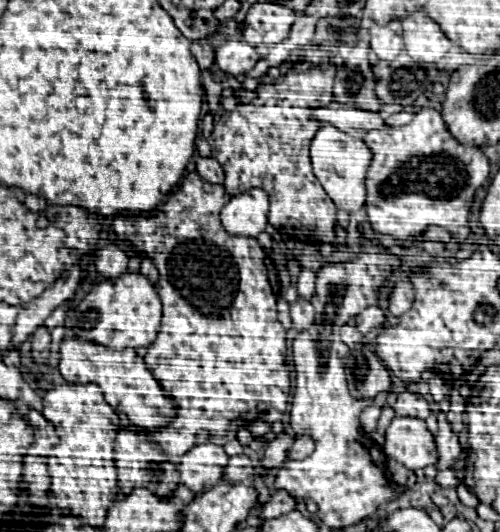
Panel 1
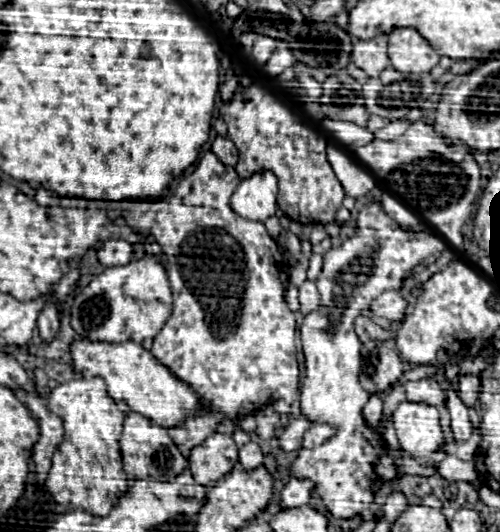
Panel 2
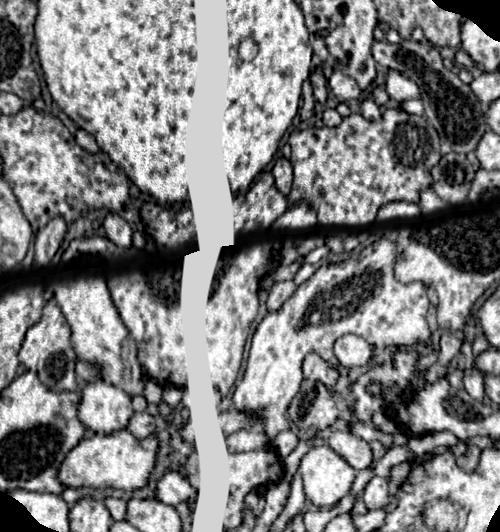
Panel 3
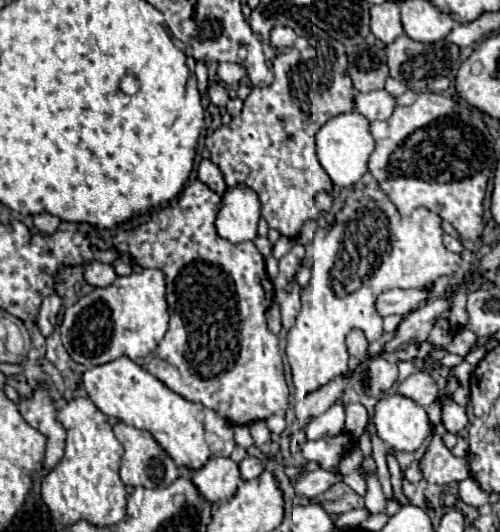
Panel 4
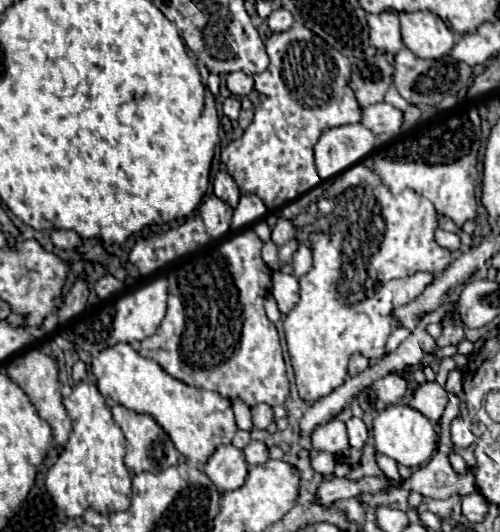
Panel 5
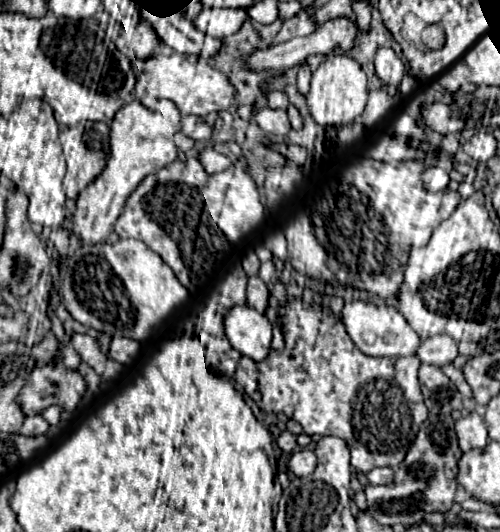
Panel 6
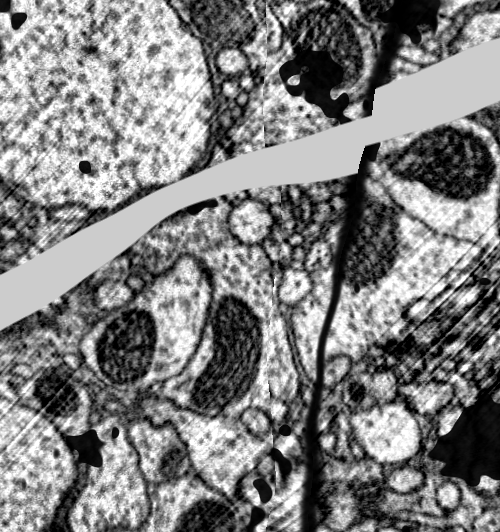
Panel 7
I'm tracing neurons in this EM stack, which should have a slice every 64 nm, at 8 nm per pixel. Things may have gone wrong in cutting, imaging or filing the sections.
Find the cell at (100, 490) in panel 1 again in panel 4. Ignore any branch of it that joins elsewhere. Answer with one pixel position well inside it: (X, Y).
(87, 486)

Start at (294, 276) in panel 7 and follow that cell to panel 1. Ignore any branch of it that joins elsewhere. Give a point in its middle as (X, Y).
(302, 313)

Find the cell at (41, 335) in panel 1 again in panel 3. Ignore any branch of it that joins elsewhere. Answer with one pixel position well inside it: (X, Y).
(46, 243)

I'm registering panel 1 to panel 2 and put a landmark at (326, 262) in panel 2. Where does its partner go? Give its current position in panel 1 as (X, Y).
(317, 273)

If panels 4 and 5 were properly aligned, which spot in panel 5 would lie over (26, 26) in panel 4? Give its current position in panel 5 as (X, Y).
(35, 29)

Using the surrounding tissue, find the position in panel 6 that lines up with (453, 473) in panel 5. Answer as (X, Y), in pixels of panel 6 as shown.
(360, 28)

